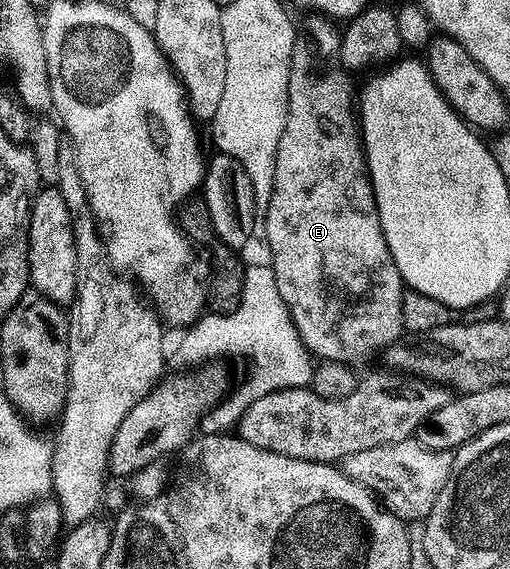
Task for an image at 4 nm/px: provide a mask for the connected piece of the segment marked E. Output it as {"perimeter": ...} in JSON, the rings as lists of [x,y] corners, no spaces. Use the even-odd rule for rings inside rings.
{"perimeter":[[[329,22],[313,24],[306,32],[298,35],[297,44],[293,48],[291,58],[291,74],[289,75],[289,109],[287,122],[283,130],[283,138],[279,138],[279,150],[275,158],[275,182],[271,190],[271,198],[267,206],[267,242],[271,242],[272,270],[275,282],[278,283],[279,294],[286,303],[294,328],[302,340],[303,346],[310,356],[318,361],[330,360],[340,364],[358,366],[373,359],[377,354],[386,349],[388,351],[404,335],[402,302],[405,297],[405,283],[391,258],[387,238],[383,234],[383,226],[379,222],[379,210],[375,202],[373,184],[369,181],[369,167],[365,165],[365,145],[361,142],[361,129],[359,116],[355,111],[355,84],[349,81],[350,73],[342,67],[340,58],[342,33],[333,28]]]}

